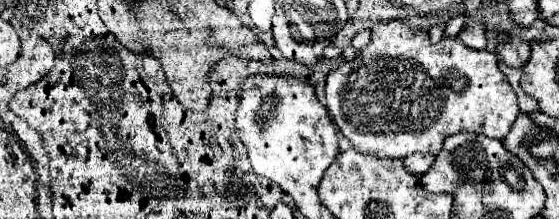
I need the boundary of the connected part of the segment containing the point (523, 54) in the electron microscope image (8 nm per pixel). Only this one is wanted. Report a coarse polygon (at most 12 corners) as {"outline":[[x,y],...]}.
{"outline":[[521,37],[499,45],[505,65],[523,67],[531,47]]}

